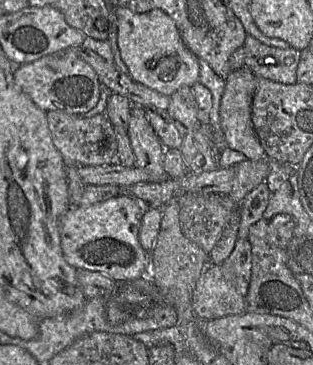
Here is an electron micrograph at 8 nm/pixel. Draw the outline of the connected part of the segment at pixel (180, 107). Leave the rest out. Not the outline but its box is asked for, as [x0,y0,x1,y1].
[169,86,220,173]

